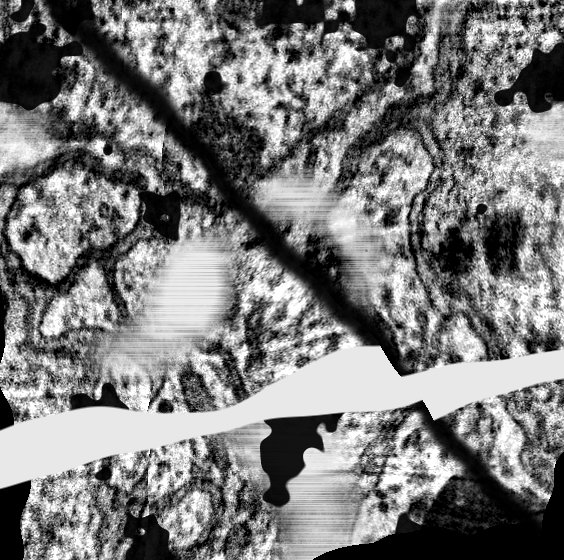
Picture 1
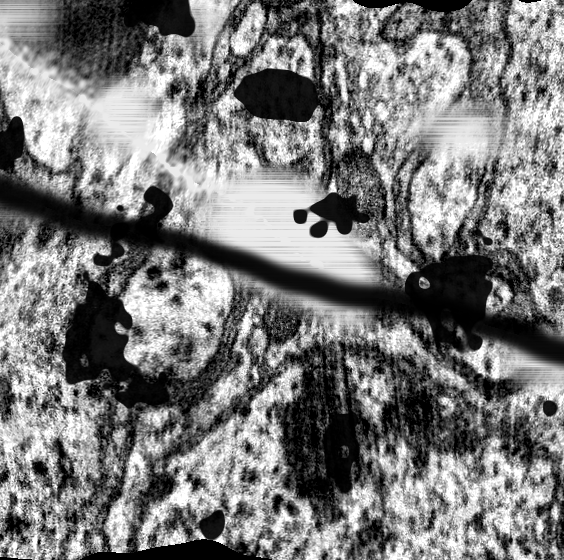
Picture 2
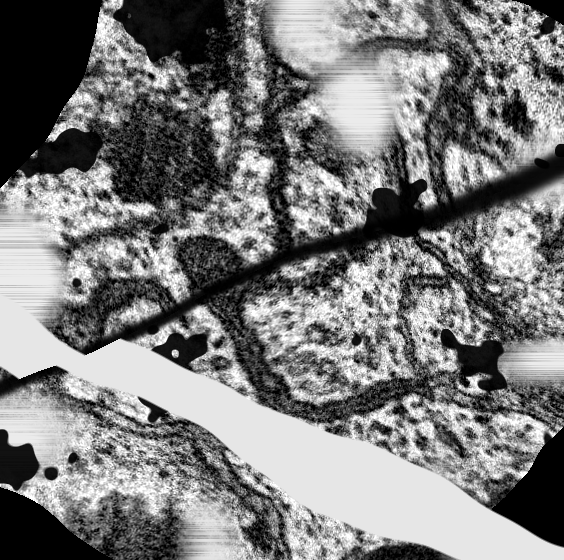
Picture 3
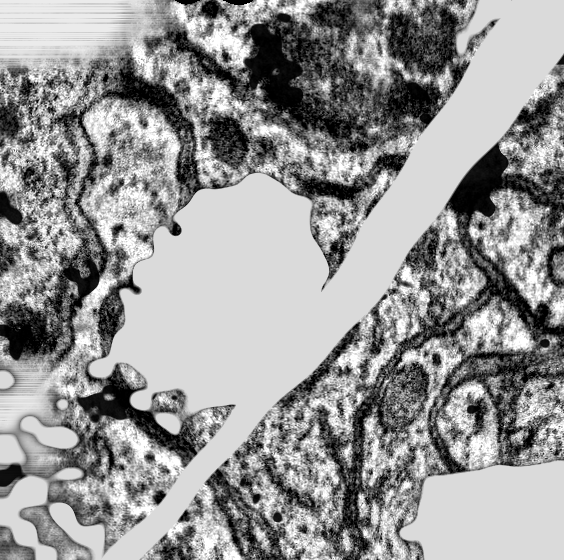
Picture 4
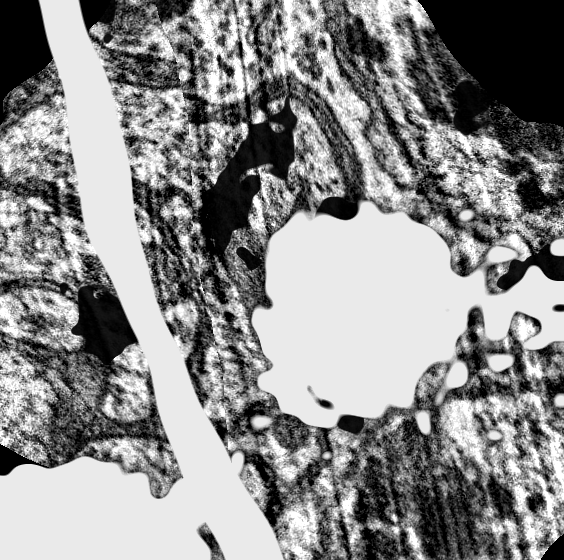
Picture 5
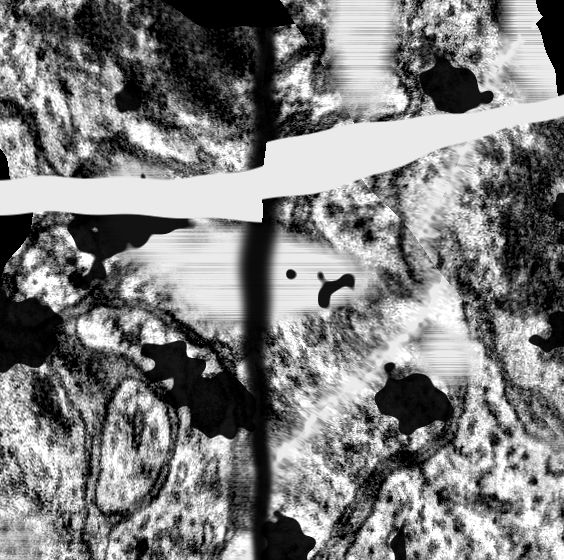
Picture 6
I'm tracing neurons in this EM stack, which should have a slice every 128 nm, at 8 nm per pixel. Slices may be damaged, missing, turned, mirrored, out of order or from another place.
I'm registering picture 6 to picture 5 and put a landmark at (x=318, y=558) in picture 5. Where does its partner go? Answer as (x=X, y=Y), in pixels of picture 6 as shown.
(x=78, y=98)

